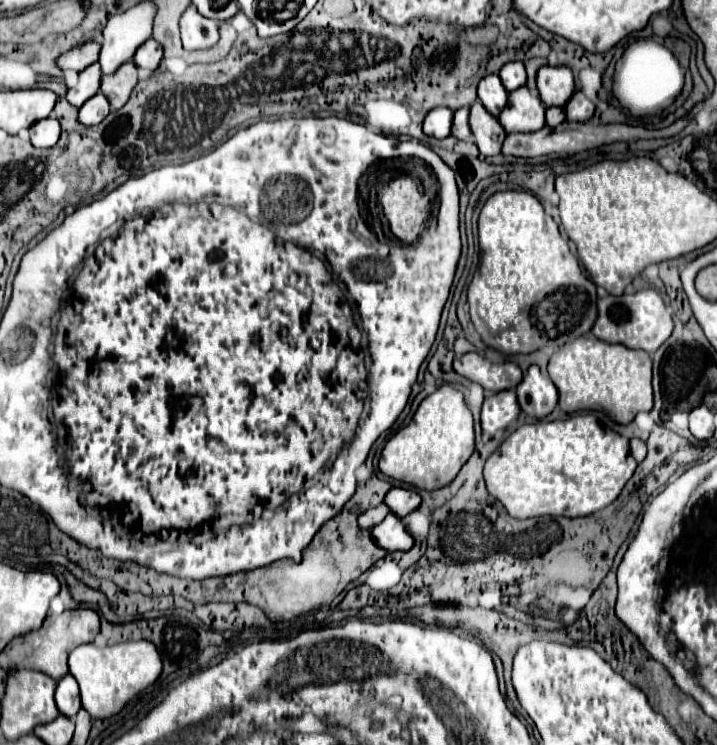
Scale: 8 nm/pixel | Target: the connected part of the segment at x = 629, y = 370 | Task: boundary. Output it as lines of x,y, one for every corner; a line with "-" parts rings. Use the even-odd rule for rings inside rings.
594,336
578,338
552,354
548,374
560,392
558,406
564,412
602,410
612,420
628,424
640,410
652,410
652,358
644,350
602,342

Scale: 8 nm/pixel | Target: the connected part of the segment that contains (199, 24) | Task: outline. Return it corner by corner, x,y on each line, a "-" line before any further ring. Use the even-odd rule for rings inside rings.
188,6
180,20
180,32
182,32
182,46
184,50
208,50
218,44
218,22
206,20
198,14
194,6

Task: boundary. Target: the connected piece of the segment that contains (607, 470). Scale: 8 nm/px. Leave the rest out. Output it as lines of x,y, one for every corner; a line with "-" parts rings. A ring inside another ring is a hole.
594,414
524,424
486,460
486,488
518,520
546,514
588,516
612,504
632,478
638,462
632,458
628,442
622,434
602,426

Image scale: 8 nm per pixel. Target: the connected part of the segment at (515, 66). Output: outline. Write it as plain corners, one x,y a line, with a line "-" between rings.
508,62
502,66
500,70
500,78
502,78
502,84
508,92
520,88
526,84
526,70
524,70
524,64
522,62

